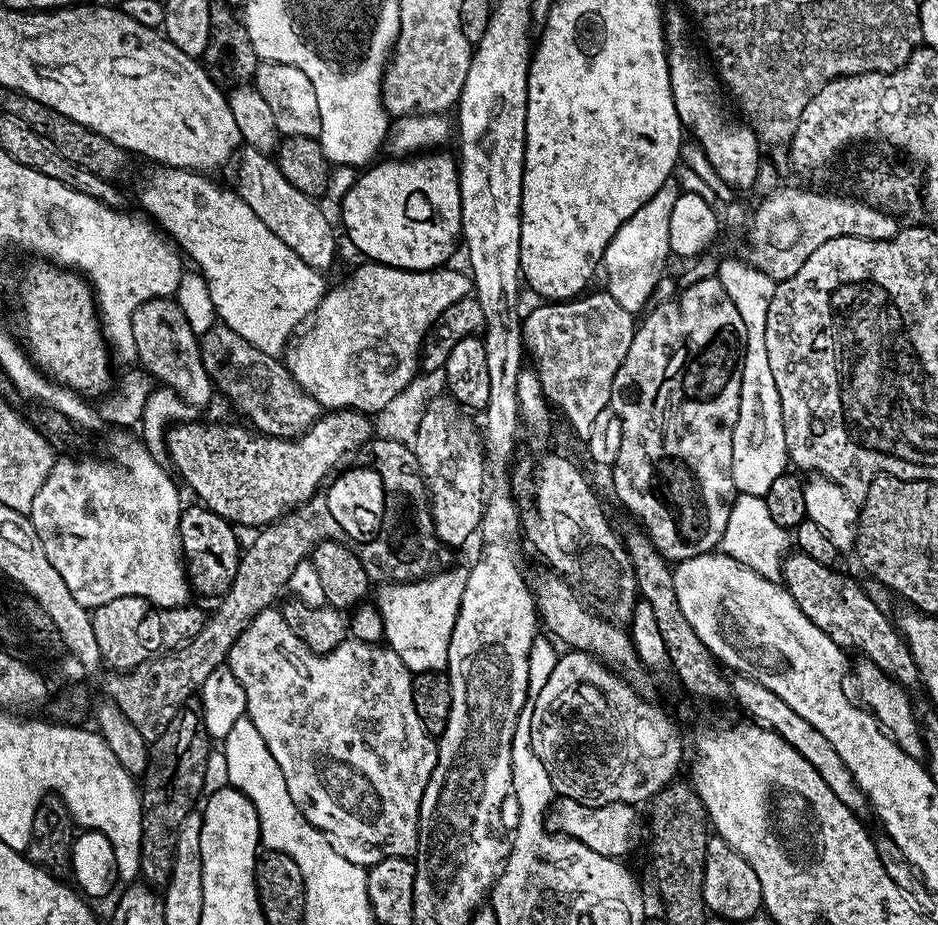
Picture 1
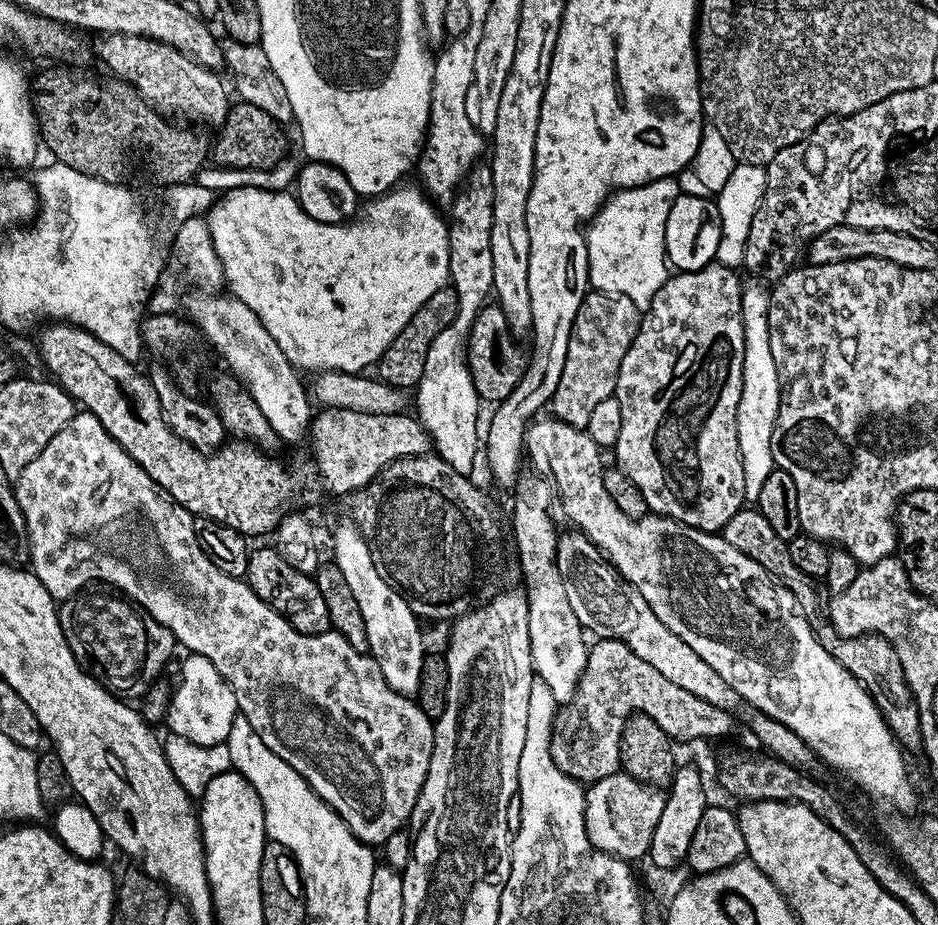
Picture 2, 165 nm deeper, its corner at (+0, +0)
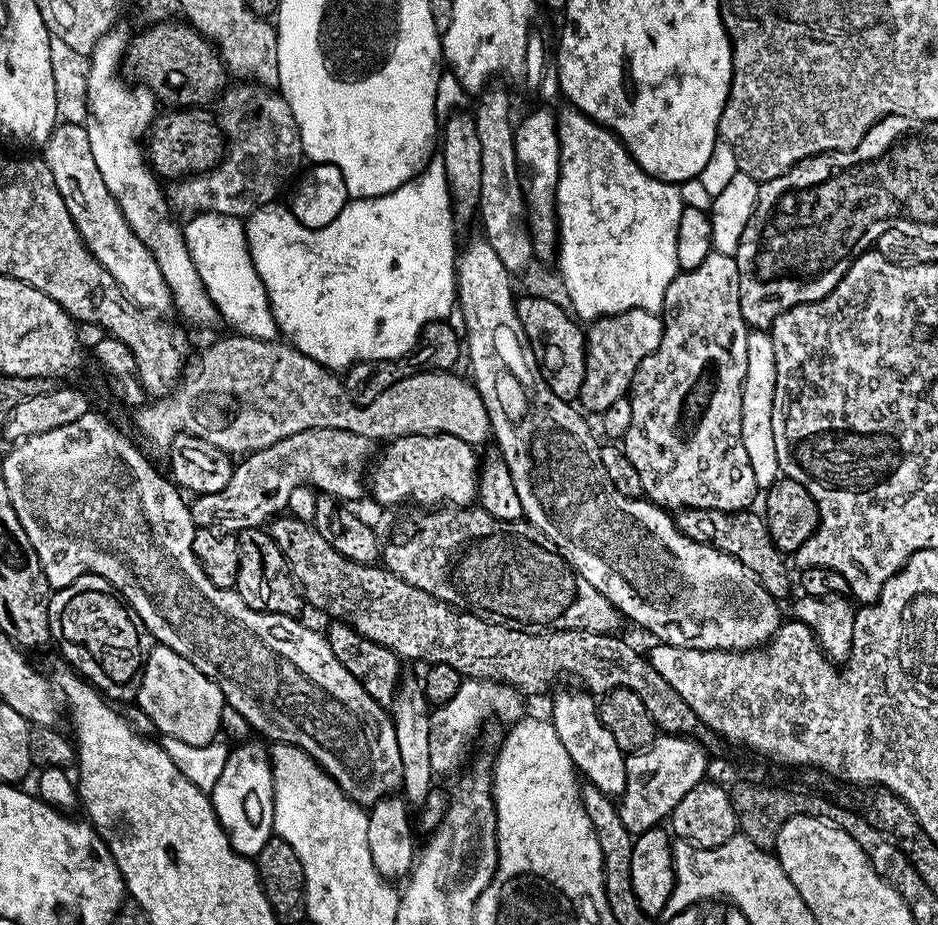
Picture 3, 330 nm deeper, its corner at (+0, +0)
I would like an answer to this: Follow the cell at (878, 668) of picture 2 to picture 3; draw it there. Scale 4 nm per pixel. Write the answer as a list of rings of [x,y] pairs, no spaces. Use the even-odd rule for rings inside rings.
[[[681,508],[675,513],[674,519],[680,532],[694,542],[709,544],[719,552],[730,554],[738,562],[742,562],[752,570],[770,595],[783,598],[788,592],[788,568],[784,565],[785,553],[774,546],[768,533],[768,525],[764,517],[756,510],[723,512],[722,510],[706,510],[705,508]]]

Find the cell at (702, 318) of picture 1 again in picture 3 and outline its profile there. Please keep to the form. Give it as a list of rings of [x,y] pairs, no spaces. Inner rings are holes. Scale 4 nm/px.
[[[712,250],[700,265],[688,271],[677,272],[674,282],[670,282],[670,286],[666,290],[662,319],[664,321],[662,342],[658,342],[658,350],[654,350],[654,354],[642,358],[642,366],[638,366],[632,379],[630,430],[626,430],[622,441],[626,458],[630,458],[634,470],[638,470],[638,478],[642,478],[644,496],[665,510],[705,508],[706,510],[738,512],[751,509],[753,507],[752,499],[758,495],[758,489],[754,482],[754,470],[750,466],[750,457],[746,454],[746,446],[742,446],[742,390],[746,378],[746,342],[750,324],[744,319],[740,305],[740,275],[735,255]]]

